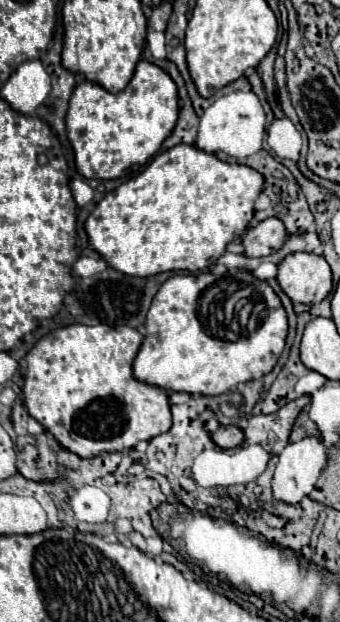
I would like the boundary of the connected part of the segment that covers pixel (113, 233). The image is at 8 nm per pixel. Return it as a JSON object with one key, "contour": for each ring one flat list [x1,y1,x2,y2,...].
{"contour":[[176,145,156,155,138,177,110,191,94,207,84,225,88,247,100,253,112,269,132,277,152,277,164,271,204,271,226,251,228,243,246,231,262,185,262,175,246,165,230,165,192,145]]}

